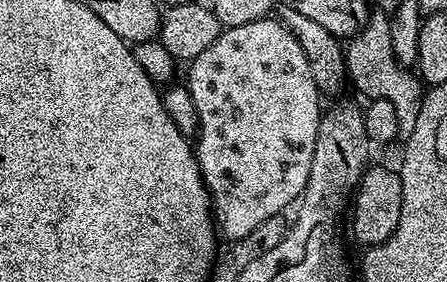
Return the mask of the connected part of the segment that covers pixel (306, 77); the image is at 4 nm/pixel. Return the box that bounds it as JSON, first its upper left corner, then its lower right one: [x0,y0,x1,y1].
[188,18,320,242]

